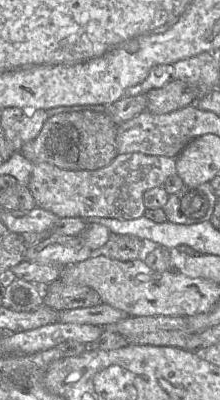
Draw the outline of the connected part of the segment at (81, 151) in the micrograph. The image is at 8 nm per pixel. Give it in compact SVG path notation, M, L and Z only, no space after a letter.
M106 112L60 113L49 117L40 133L19 152L33 164L48 163L70 171L97 170L111 164L118 155L117 128Z

